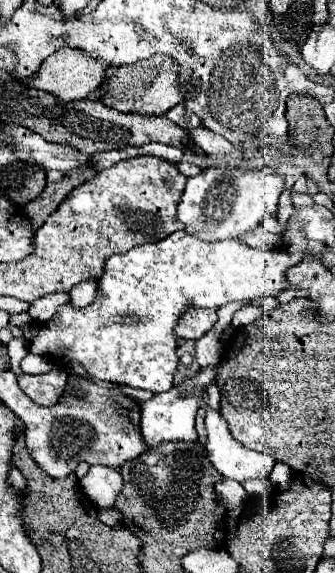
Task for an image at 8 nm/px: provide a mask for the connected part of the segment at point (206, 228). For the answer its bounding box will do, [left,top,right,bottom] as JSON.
[177,166,285,240]

